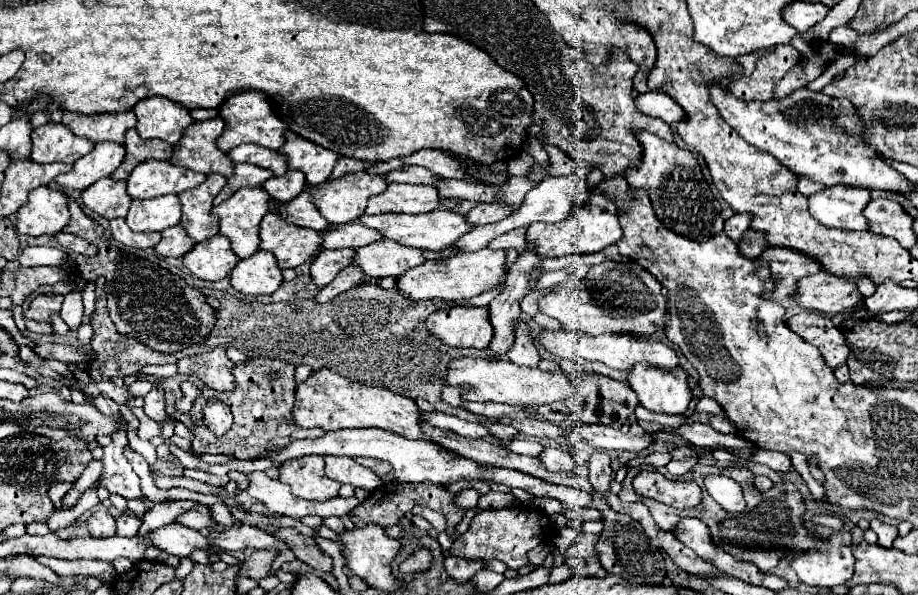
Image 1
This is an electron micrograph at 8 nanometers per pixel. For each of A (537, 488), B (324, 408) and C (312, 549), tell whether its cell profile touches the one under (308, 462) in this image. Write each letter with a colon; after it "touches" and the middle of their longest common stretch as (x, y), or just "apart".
A: touches (302, 456)
B: apart
C: apart

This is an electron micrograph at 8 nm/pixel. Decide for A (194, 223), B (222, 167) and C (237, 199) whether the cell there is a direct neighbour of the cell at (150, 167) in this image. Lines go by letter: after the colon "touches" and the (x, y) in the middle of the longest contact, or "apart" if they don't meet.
A: touches (193, 187)
B: touches (187, 167)
C: apart

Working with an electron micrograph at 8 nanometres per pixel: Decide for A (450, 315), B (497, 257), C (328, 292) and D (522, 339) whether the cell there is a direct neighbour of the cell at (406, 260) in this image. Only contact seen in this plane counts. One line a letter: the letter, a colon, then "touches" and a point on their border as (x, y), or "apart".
A: apart
B: touches (411, 267)
C: touches (360, 268)
D: apart

